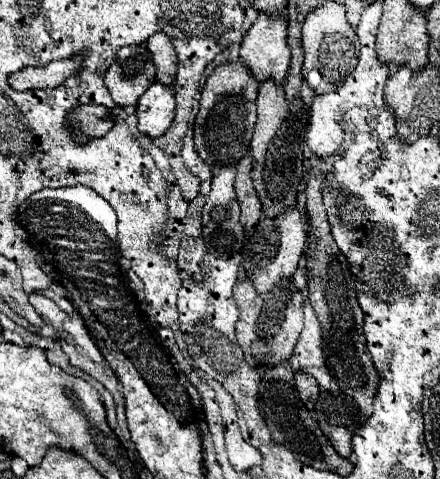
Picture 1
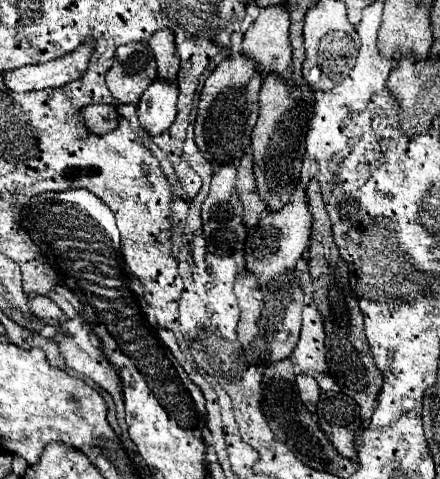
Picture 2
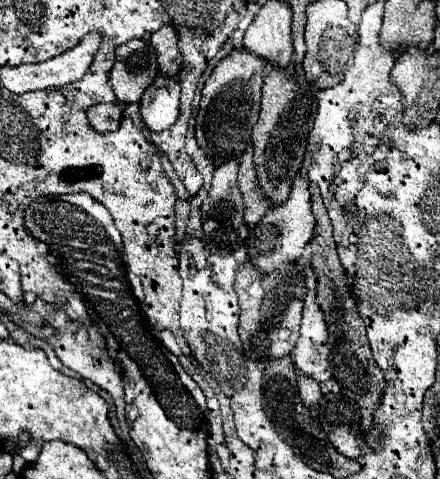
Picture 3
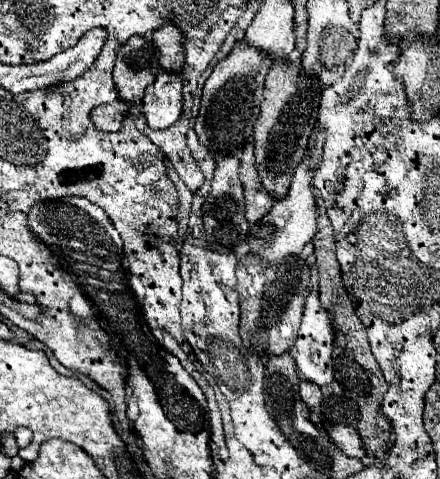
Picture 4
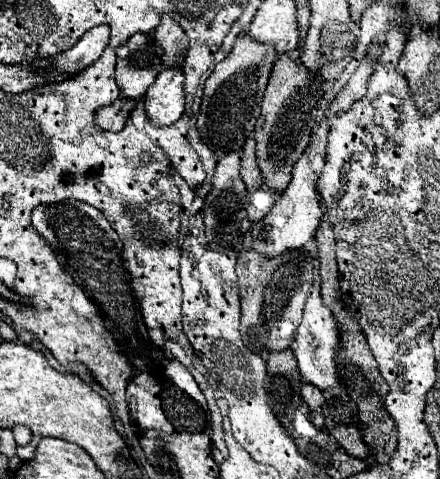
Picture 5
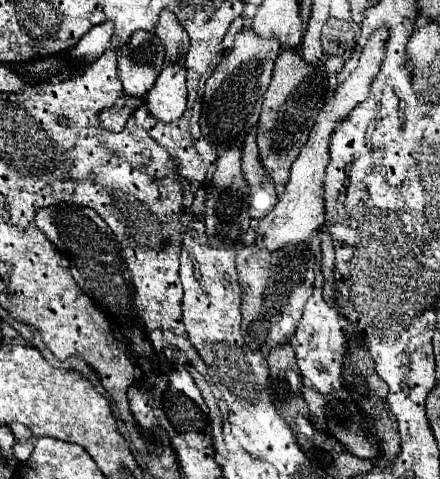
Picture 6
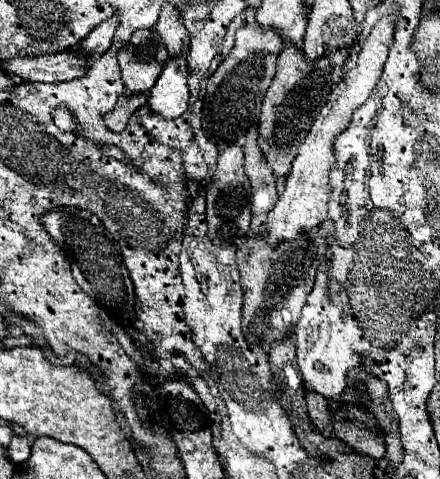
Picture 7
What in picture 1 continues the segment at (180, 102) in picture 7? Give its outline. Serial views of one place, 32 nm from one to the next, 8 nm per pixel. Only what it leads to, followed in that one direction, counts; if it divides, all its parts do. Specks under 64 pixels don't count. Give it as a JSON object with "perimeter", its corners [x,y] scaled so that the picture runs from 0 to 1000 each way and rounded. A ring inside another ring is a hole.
{"perimeter":[[[350,171],[314,209],[309,242],[314,242],[314,271],[341,288],[368,284],[400,234],[400,192],[391,180]]]}

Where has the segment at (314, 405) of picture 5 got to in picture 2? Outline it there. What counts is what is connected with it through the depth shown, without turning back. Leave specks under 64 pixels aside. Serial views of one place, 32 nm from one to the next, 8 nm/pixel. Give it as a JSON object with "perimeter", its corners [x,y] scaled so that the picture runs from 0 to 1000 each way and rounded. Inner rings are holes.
{"perimeter":[[[682,781],[673,785],[673,802],[677,802],[677,818],[682,818],[682,831],[695,848],[714,848],[727,831],[727,806],[723,797],[700,785],[700,781]]]}

